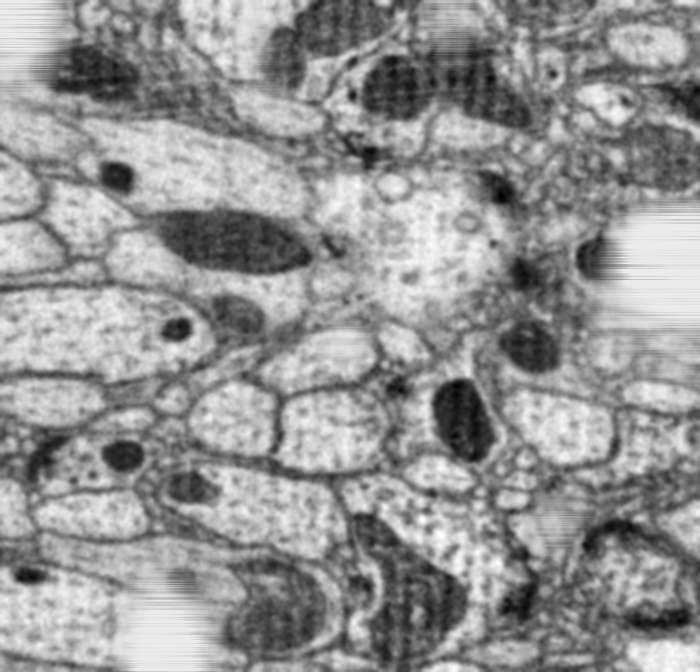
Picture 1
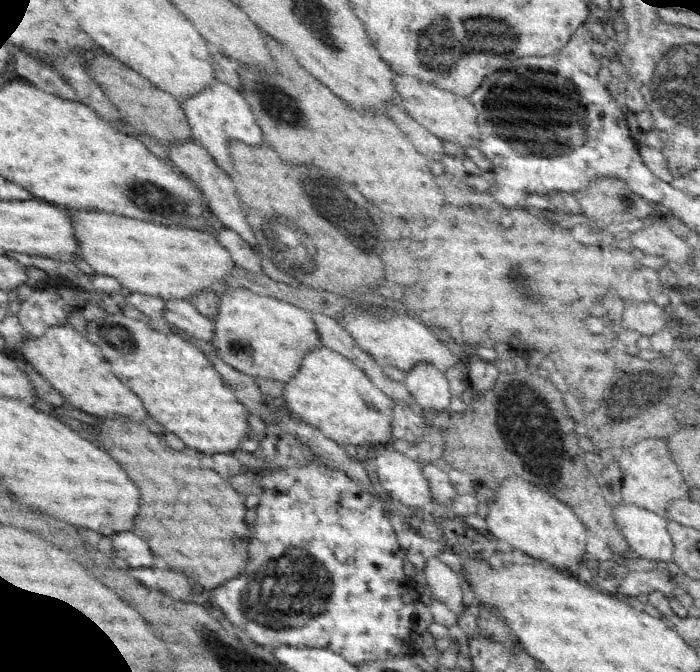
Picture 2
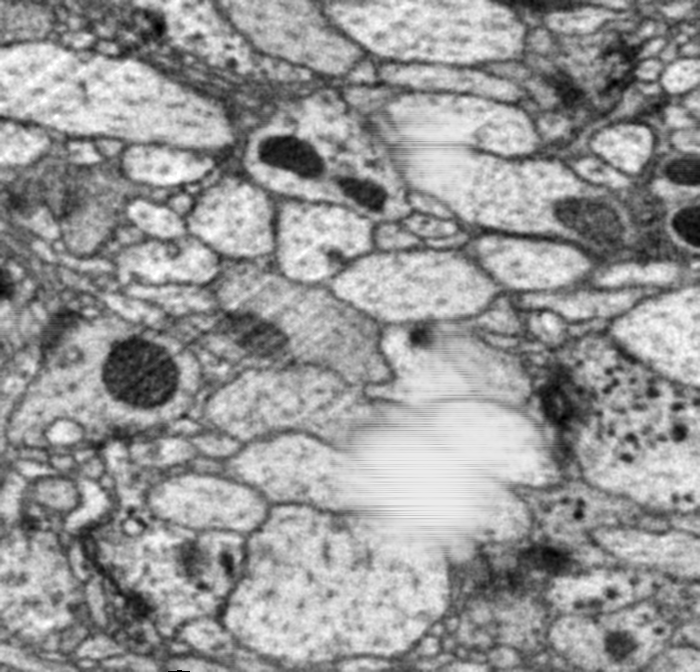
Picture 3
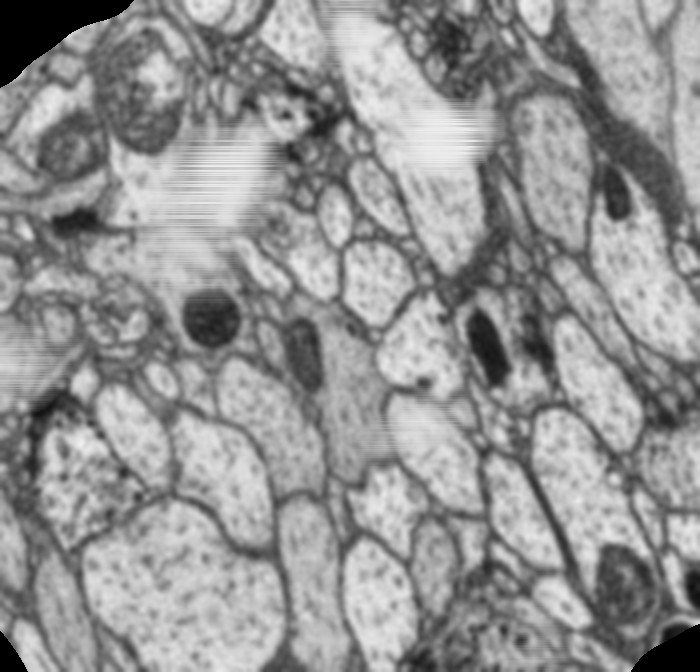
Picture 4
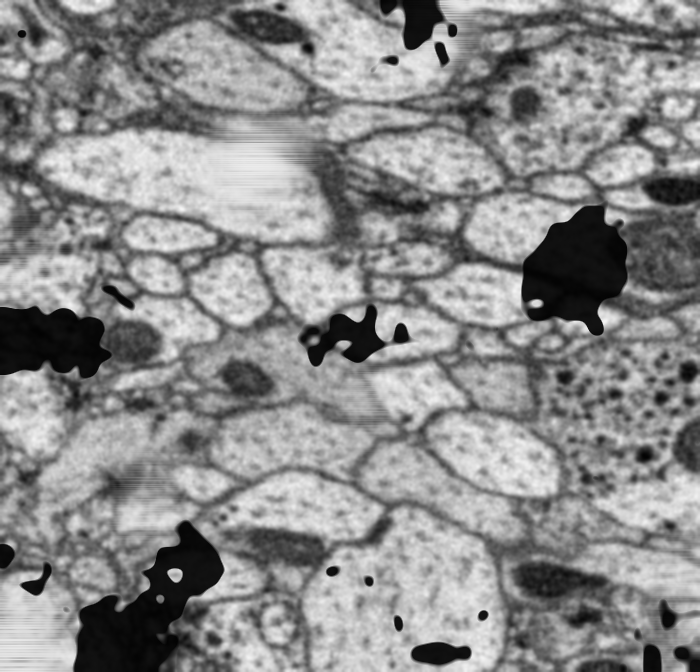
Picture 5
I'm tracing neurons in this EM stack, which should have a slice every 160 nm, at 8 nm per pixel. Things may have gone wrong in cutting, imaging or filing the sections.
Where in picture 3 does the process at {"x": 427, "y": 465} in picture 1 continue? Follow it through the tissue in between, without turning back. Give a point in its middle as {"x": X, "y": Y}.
{"x": 149, "y": 165}

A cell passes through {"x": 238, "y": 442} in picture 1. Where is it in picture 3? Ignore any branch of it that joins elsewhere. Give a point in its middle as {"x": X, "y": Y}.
{"x": 316, "y": 243}

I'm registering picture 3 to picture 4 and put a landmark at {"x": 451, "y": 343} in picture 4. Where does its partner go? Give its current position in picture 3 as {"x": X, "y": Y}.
{"x": 309, "y": 202}

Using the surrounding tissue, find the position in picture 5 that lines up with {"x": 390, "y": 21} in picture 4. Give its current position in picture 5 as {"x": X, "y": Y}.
{"x": 44, "y": 130}

